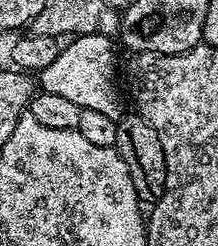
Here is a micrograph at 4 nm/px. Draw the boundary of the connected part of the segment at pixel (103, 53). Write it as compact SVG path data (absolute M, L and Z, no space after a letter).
M105 34L79 35L69 48L62 50L55 63L39 71L38 84L41 91L67 97L82 109L103 112L115 120L120 118L124 107L120 104L118 84L114 78L116 52L112 42L113 39Z

